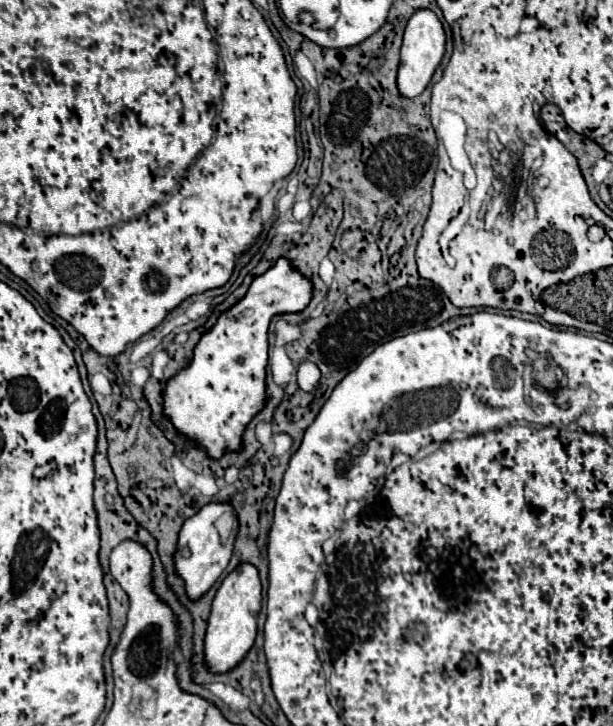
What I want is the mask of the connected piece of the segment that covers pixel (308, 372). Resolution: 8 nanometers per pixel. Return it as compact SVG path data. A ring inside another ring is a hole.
M305 361L300 364L297 372L297 382L301 390L311 392L313 389L314 391L319 385L319 378L320 370L314 363Z

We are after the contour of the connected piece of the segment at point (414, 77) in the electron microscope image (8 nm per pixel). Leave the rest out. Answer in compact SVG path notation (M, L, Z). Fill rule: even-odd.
M419 9L411 15L405 37L403 37L403 47L401 47L401 65L399 65L399 75L397 75L397 87L403 97L417 97L423 93L427 83L431 81L437 65L441 63L445 53L445 31L441 21L431 9Z

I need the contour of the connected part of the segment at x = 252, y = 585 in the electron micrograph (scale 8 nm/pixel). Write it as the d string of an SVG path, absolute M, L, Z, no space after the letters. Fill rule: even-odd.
M239 565L225 577L211 605L211 615L205 631L205 667L211 673L229 673L249 653L257 635L257 613L261 609L261 583L255 567Z

